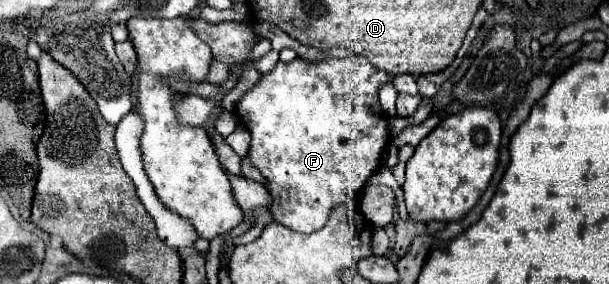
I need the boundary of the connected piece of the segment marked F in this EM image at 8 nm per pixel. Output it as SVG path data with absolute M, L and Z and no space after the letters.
M352 55L348 59L326 59L324 63L304 63L302 59L294 59L292 63L278 63L270 73L262 75L260 81L248 93L242 95L242 99L236 105L236 113L238 113L238 117L242 119L242 123L248 127L248 131L252 135L252 143L250 143L250 151L248 151L246 159L266 179L266 189L270 191L270 195L274 199L274 203L270 207L270 213L272 213L274 221L278 221L278 223L282 223L282 225L286 225L290 229L296 229L300 233L314 233L314 231L324 227L324 223L328 221L328 215L330 215L330 211L334 207L352 201L356 197L356 193L362 191L366 179L380 167L382 149L390 141L390 135L388 135L388 129L386 129L388 127L388 117L384 115L384 111L382 111L382 107L378 103L378 87L384 85L384 83L390 83L388 73L372 67L372 63L368 63L360 55Z

